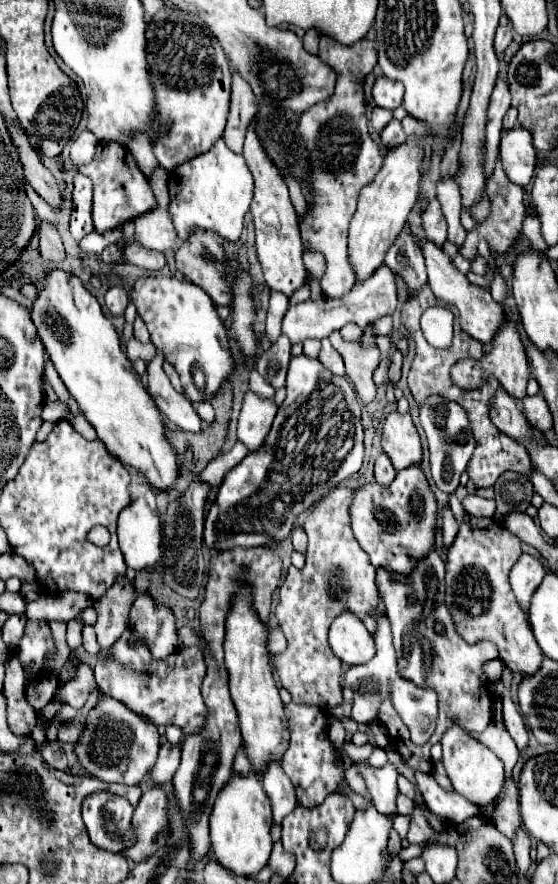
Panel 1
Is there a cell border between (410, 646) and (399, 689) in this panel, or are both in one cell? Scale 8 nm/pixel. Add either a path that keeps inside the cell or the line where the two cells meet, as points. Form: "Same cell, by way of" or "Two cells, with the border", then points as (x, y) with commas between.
Two cells, with the border (386, 615), (391, 627), (399, 676), (402, 679), (408, 680), (408, 683), (413, 683), (418, 687), (430, 688), (437, 695), (438, 700)

